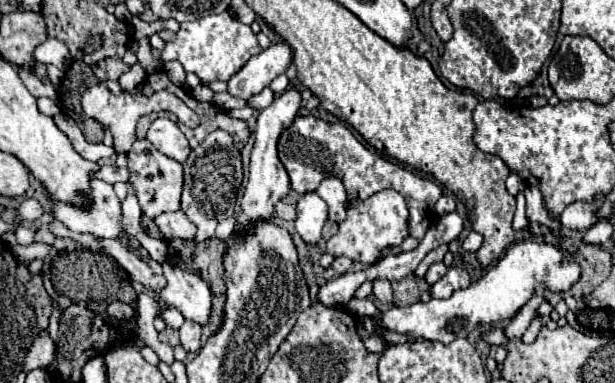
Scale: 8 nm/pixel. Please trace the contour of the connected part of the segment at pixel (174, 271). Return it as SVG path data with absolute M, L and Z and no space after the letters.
M164 261L164 275L168 279L166 289L160 291L160 299L176 307L186 319L200 325L208 325L212 313L212 291L210 287L194 273L182 271L180 267Z

